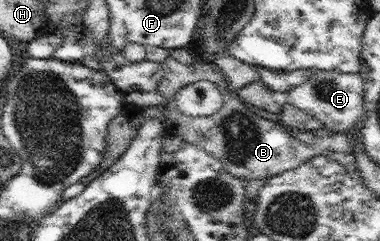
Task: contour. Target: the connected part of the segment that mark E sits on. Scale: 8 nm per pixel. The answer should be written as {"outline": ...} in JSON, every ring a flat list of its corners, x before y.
{"outline":[[312,69,313,74,306,83,301,83,298,87,292,88,282,96,289,104,306,113,313,115,323,123,324,132,351,131,352,128,359,125,364,118,364,79,357,73,342,73,341,71,324,71]]}

